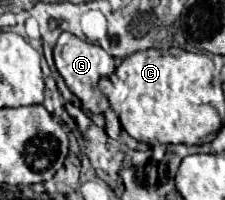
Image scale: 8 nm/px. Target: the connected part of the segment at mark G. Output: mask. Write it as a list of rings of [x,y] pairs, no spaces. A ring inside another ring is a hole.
[[[62,32],[56,46],[54,46],[54,62],[56,62],[56,68],[60,72],[60,76],[64,78],[66,86],[70,88],[70,92],[82,102],[82,106],[92,112],[92,114],[102,114],[104,110],[108,110],[108,100],[106,96],[98,90],[98,80],[106,74],[112,74],[114,72],[114,58],[102,50],[100,46],[96,44],[88,44],[84,40],[80,40],[78,36],[74,34],[68,34],[68,32]]]

